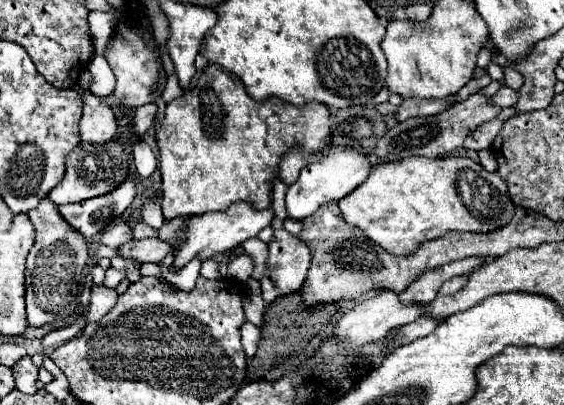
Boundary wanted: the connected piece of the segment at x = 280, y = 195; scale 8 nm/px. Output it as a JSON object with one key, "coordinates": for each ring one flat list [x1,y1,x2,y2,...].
{"coordinates":[[275,179,275,188,273,188,273,212,275,212,275,218,271,222,273,238,267,244,269,246,269,258,267,258,265,272,263,272,261,280,259,280,259,284,261,284,261,296,263,296,263,300,267,304,273,302,279,296,287,296,287,294,299,292,299,288,303,286,303,282,307,278,307,270,309,270,309,264,311,264,309,246,305,242,297,240,295,236,291,236,283,227,283,221,288,217,285,207,286,191,287,184,283,184,281,180]]}

